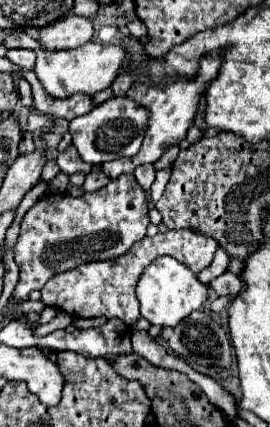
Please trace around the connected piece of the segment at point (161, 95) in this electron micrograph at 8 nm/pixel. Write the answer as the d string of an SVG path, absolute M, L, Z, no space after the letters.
M220 52L204 54L200 58L200 66L198 66L196 76L190 78L190 80L170 82L170 84L164 84L164 86L150 86L150 84L144 84L144 82L134 82L132 84L132 88L128 90L128 98L140 102L142 106L148 106L148 110L150 110L148 136L144 136L142 148L140 148L140 152L134 158L122 158L122 160L116 160L116 162L104 162L102 170L110 178L118 178L120 174L130 174L130 172L134 172L134 168L138 164L148 164L148 162L152 164L152 162L156 162L164 154L166 148L176 146L176 144L180 144L186 138L186 132L194 124L194 116L196 116L196 110L198 110L200 98L204 96L210 80L214 80L218 76L218 68L220 68L220 62L222 62L220 56L222 56Z

